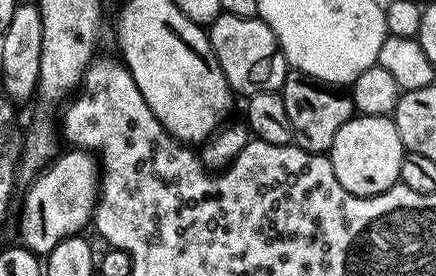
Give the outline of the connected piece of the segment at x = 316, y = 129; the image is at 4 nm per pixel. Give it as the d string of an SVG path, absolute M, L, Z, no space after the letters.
M294 68L288 69L281 93L293 128L294 145L310 154L327 154L330 151L337 132L341 132L343 125L356 113L350 93L343 91L342 94L339 90L342 89L330 82L322 82Z

